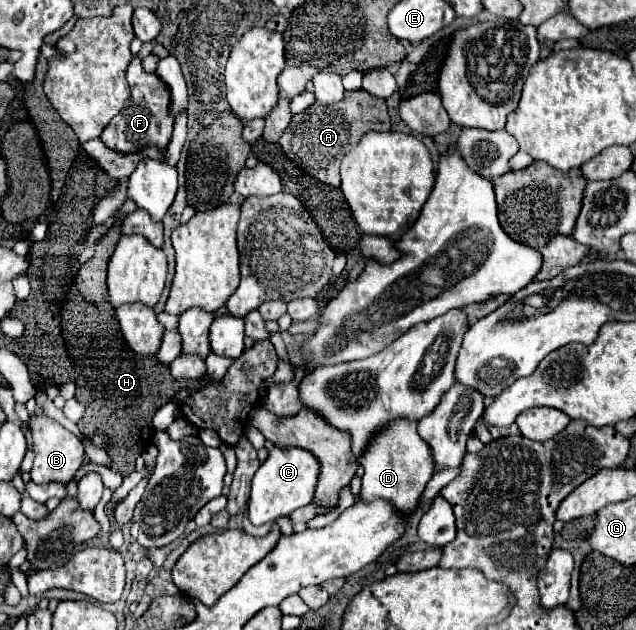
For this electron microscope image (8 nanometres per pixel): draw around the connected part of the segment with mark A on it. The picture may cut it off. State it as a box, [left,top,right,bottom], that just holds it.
[280,91,390,185]

